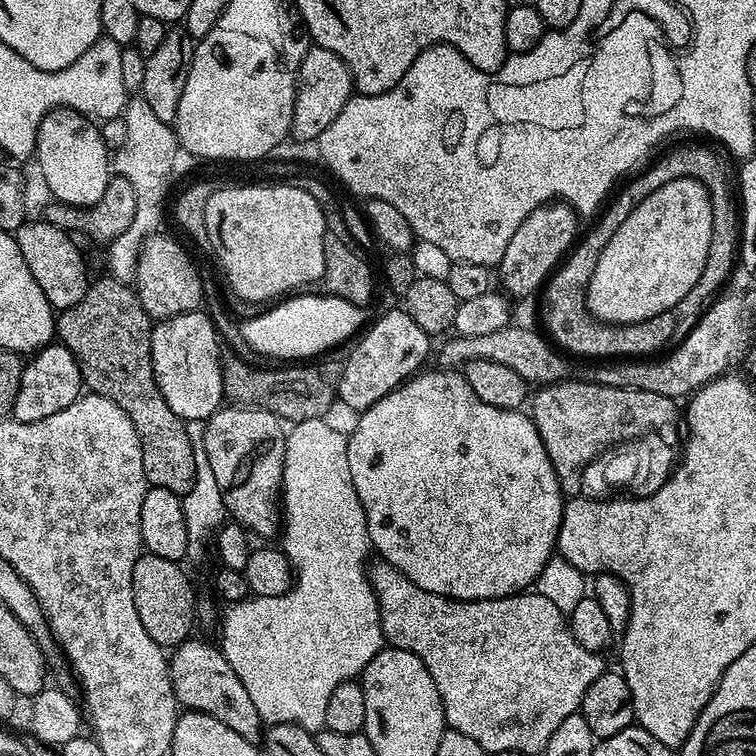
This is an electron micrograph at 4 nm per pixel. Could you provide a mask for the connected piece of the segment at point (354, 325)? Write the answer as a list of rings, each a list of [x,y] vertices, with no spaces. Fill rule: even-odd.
[[[308,294],[293,295],[273,305],[268,312],[243,321],[239,325],[243,343],[260,354],[280,358],[282,362],[308,360],[350,337],[364,322],[365,309],[345,299],[323,294],[304,295]]]

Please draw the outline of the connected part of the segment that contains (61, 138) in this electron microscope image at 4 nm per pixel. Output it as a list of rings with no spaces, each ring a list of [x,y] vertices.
[[[70,108],[52,109],[39,124],[36,135],[35,160],[40,174],[59,203],[94,205],[102,198],[103,191],[112,177],[110,150],[99,130],[92,126],[81,113]]]

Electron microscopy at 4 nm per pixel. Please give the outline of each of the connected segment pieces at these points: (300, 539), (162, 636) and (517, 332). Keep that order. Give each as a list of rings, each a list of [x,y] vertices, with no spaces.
[[[327,419],[303,420],[287,433],[284,491],[282,493],[282,550],[292,563],[294,579],[288,591],[277,596],[252,596],[224,609],[219,647],[238,674],[265,725],[288,723],[317,733],[326,722],[326,706],[334,686],[356,680],[385,647],[380,607],[368,581],[370,541],[368,523],[350,478],[348,436]]]
[[[141,554],[138,562],[134,562],[132,593],[138,618],[142,618],[146,634],[165,650],[174,650],[189,639],[193,635],[192,623],[196,620],[196,592],[180,567],[175,560],[151,554]]]
[[[510,322],[502,330],[494,330],[491,334],[456,334],[453,335],[453,340],[446,341],[437,352],[435,349],[434,360],[436,356],[437,362],[440,363],[437,365],[444,370],[462,370],[475,360],[502,362],[502,366],[510,366],[514,374],[518,374],[532,386],[556,384],[559,380],[569,379],[568,364],[563,360],[565,357],[539,331],[537,332],[532,328],[519,328],[516,322]]]

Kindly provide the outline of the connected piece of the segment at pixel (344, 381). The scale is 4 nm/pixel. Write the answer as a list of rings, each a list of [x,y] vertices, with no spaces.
[[[402,310],[388,312],[381,320],[374,321],[372,329],[353,346],[348,361],[343,361],[339,403],[344,403],[346,407],[353,408],[353,413],[359,414],[374,406],[374,402],[386,398],[386,394],[425,367],[424,359],[430,356],[428,343],[428,333]]]

